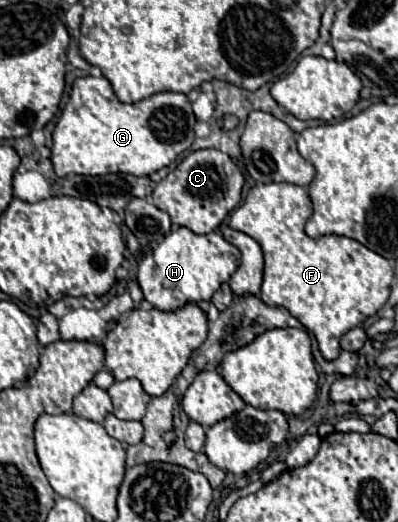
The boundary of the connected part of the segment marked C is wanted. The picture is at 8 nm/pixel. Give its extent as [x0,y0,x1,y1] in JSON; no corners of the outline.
[151,148,245,234]

